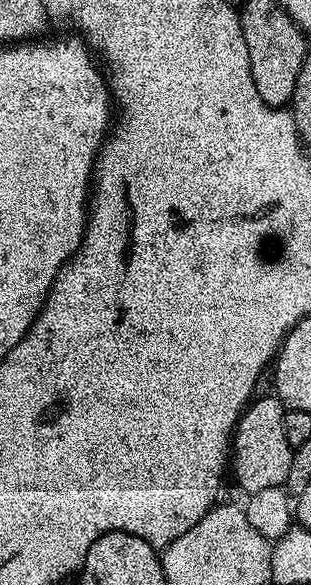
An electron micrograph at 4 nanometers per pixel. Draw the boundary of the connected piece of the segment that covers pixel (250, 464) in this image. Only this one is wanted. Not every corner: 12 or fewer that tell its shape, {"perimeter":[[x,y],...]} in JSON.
{"perimeter":[[285,405],[243,409],[229,468],[247,494],[286,485]]}

